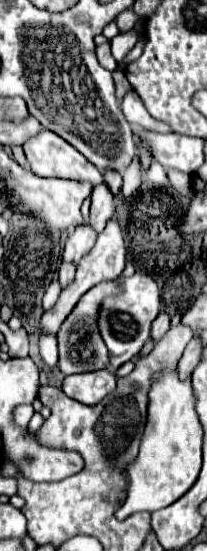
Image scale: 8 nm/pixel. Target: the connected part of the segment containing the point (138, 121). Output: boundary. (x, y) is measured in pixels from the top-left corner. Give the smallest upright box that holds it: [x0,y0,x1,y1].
[122,92,172,132]

